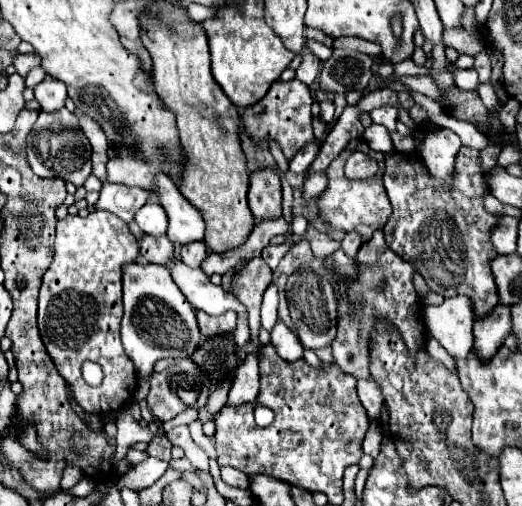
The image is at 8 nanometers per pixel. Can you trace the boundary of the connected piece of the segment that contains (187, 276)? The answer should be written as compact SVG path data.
M173 259L165 267L169 269L181 293L189 299L189 303L195 309L201 309L209 315L221 315L227 310L234 310L238 315L235 342L239 345L239 349L243 349L249 343L250 329L247 309L236 297L223 291L221 287L213 285L201 269L191 269L181 259Z

